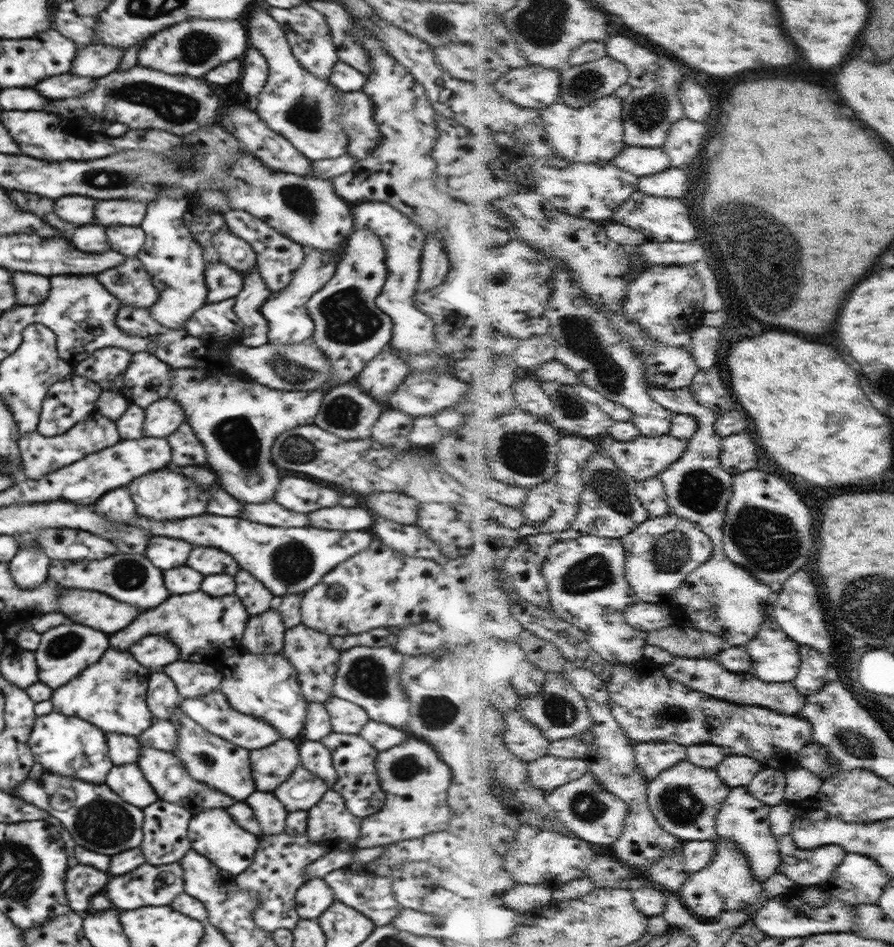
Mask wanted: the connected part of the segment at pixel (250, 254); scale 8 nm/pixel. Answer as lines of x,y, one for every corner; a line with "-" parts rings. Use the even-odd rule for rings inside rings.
225,226
215,233
212,240
213,246
218,251
219,260
230,265
230,268
234,268
242,276
256,265
256,253
250,244
235,236

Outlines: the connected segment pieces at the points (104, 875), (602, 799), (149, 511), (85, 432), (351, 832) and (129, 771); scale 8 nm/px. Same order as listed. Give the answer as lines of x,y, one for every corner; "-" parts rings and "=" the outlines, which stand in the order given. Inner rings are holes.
72,866
68,870
65,886
65,894
68,899
68,906
79,914
86,914
94,896
108,884
110,876
107,872
100,872
92,866
=
590,770
584,777
570,784
564,784
561,788
549,793
547,797
550,804
552,804
558,811
558,814
560,814
561,822
568,824
568,828
573,831
575,836
582,837
595,846
604,846
604,849
610,850
608,846
613,846
613,844
624,835
626,823
630,816
630,805
622,797
618,797
616,793
606,789
605,786
598,781
598,778
596,778
596,773
=
170,467
156,470
156,472
148,472
148,474
132,480
128,488
130,488
132,500
136,503
137,514
154,520
176,520
176,518
204,514
206,506
212,498
200,483
196,484
194,479
182,475
180,471
176,472
176,469
170,470
=
94,410
92,414
86,417
86,420
74,424
70,430
63,432
60,436
43,436
37,430
23,434
18,442
20,449
21,462
24,462
24,474
30,480
38,480
58,468
64,468
68,464
74,464
76,460
82,460
86,454
92,452
100,452
104,448
110,448
114,444
120,442
120,434
116,428
116,421
100,415
98,411
=
332,789
326,791
324,796
310,810
308,810
306,835
314,843
324,844
327,848
346,850
355,845
360,836
360,824
363,819
352,815
346,807
344,797
=
137,762
122,766
114,765
106,778
106,785
118,793
122,800
141,809
145,809
159,799

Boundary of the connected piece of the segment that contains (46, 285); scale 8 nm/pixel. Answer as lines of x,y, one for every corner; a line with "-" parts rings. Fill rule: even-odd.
12,272
14,289
17,290
17,300
20,306
43,304
50,293
50,279
30,272

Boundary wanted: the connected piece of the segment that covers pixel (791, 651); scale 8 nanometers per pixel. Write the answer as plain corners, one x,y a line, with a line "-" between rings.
776,618
762,626
758,639
747,645
754,661
754,674
765,682
790,683
801,675
801,645
789,636

